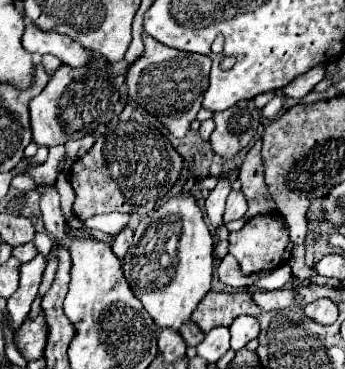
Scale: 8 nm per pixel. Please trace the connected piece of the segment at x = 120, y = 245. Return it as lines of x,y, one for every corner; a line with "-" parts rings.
124,228
124,230
116,236
116,240
114,240
114,244
112,244
112,252
114,252
118,258
124,258
124,254
128,252
128,248
130,248
130,244
132,244
132,236
134,236
134,230
132,230
132,228

